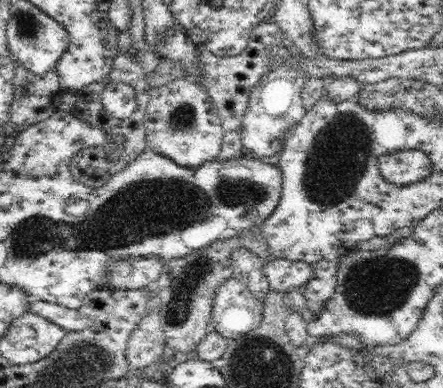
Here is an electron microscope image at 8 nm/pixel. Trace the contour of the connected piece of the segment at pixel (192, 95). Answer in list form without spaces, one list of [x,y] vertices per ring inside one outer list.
[[[165,72],[150,82],[149,94],[144,123],[146,147],[162,153],[177,165],[191,169],[216,159],[224,139],[222,119],[211,96],[198,81],[178,72]]]

